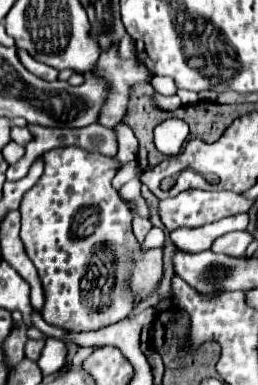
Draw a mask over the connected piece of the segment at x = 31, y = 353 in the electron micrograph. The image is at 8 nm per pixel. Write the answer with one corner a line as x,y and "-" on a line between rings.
27,340
25,356
27,356
29,360
39,360
41,350
43,350
43,340

